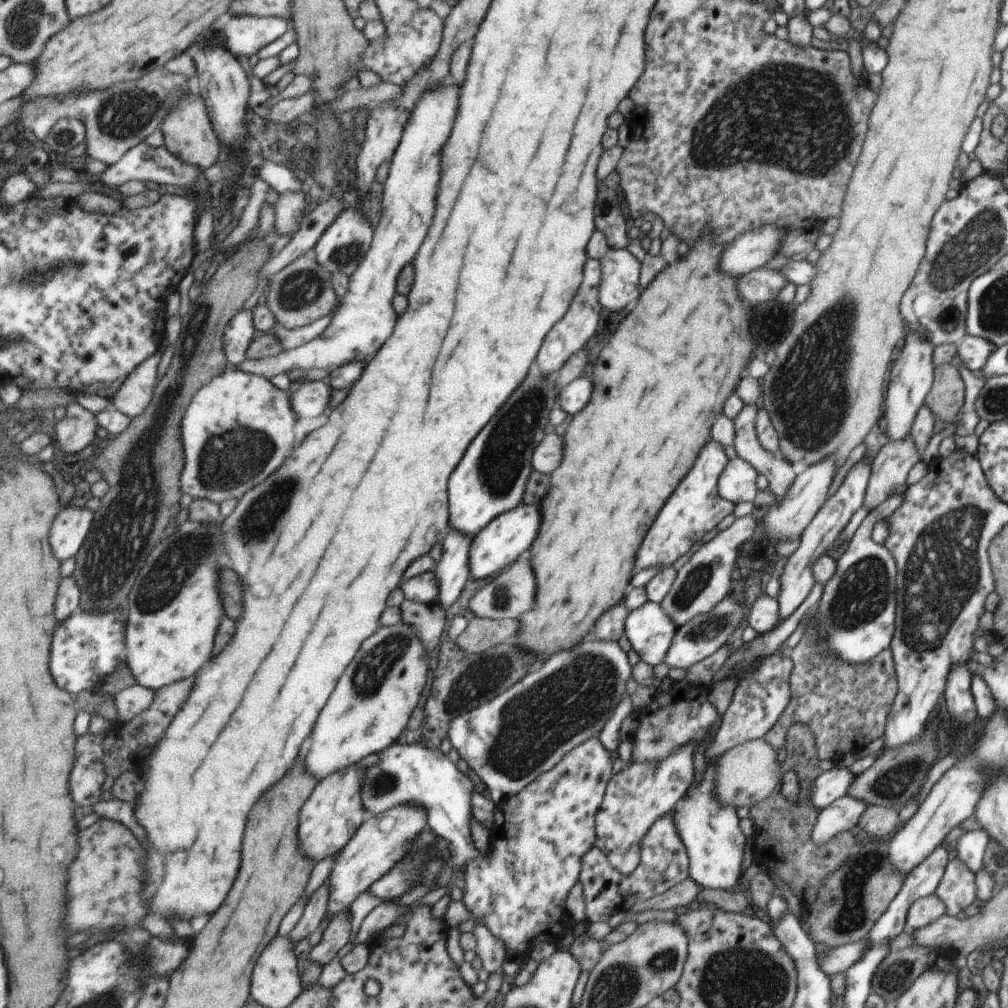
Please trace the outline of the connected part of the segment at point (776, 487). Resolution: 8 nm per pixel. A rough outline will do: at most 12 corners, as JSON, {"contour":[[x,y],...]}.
{"contour":[[743,405],[731,420],[733,450],[766,478],[776,500],[796,475],[779,453],[757,440],[757,405]]}

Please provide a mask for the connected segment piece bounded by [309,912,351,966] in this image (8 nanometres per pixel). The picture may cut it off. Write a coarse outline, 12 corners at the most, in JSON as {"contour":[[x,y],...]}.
{"contour":[[350,912],[323,931],[309,960],[329,964],[349,942]]}

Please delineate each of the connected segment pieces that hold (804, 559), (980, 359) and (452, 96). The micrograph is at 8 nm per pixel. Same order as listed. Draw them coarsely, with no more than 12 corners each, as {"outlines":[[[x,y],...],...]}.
{"outlines":[[[865,455],[803,529],[782,567],[778,625],[815,582],[827,554],[859,508],[870,473]],[[966,333],[956,353],[976,375],[995,349],[988,340]],[[459,86],[421,96],[381,218],[329,326],[237,369],[267,379],[371,360],[397,274],[433,218]]]}

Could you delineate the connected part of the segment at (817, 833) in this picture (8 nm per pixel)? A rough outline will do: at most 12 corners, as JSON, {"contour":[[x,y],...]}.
{"contour":[[846,794],[822,808],[813,828],[823,844],[858,824],[868,806]]}

